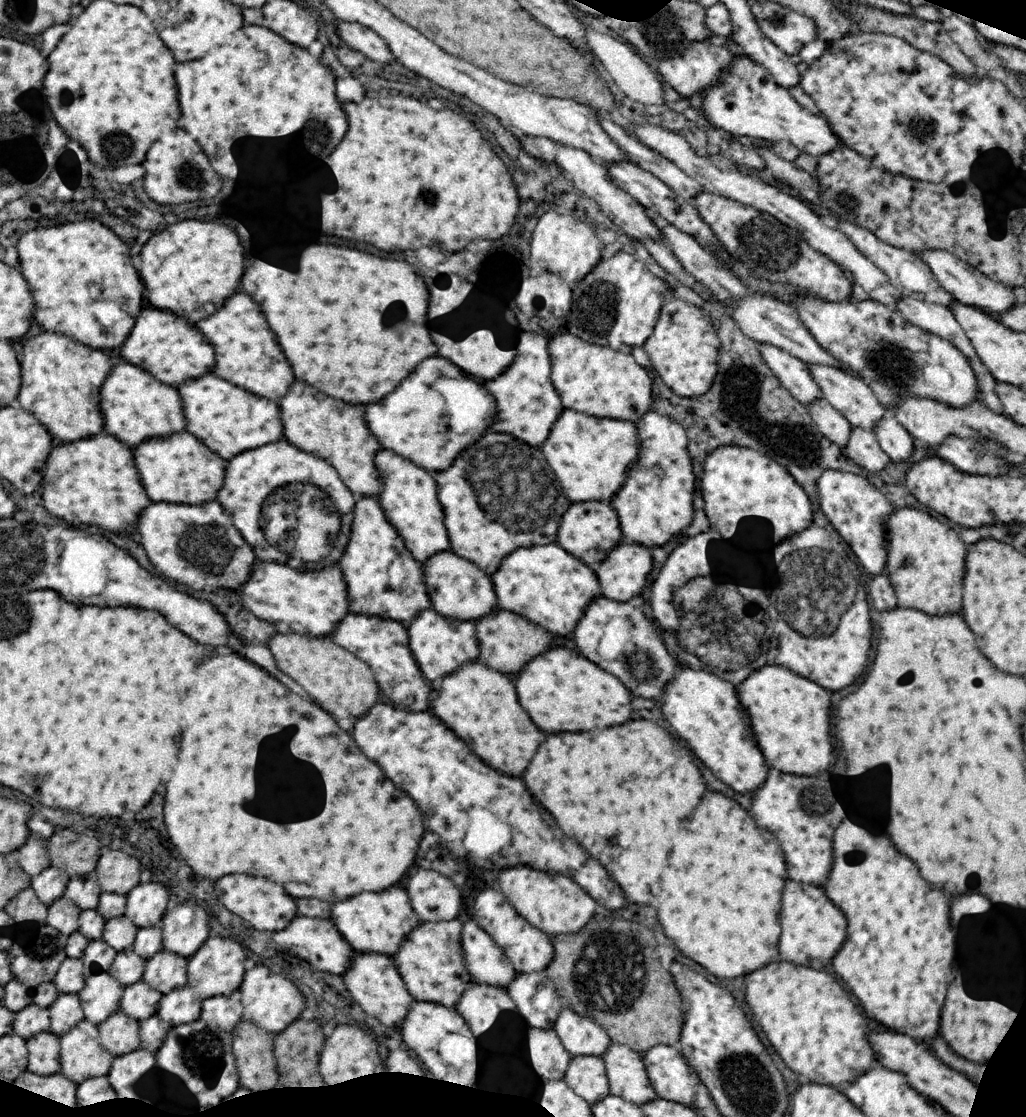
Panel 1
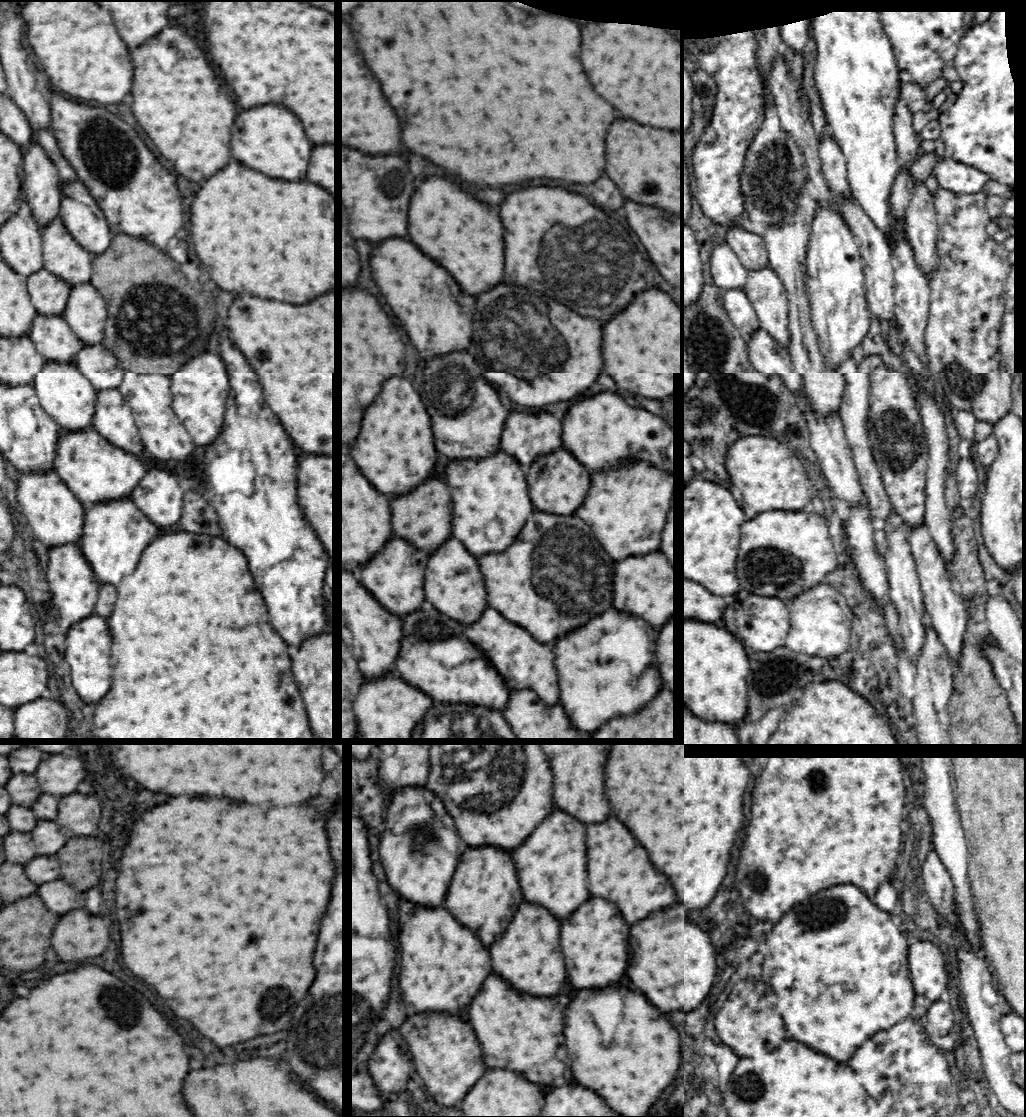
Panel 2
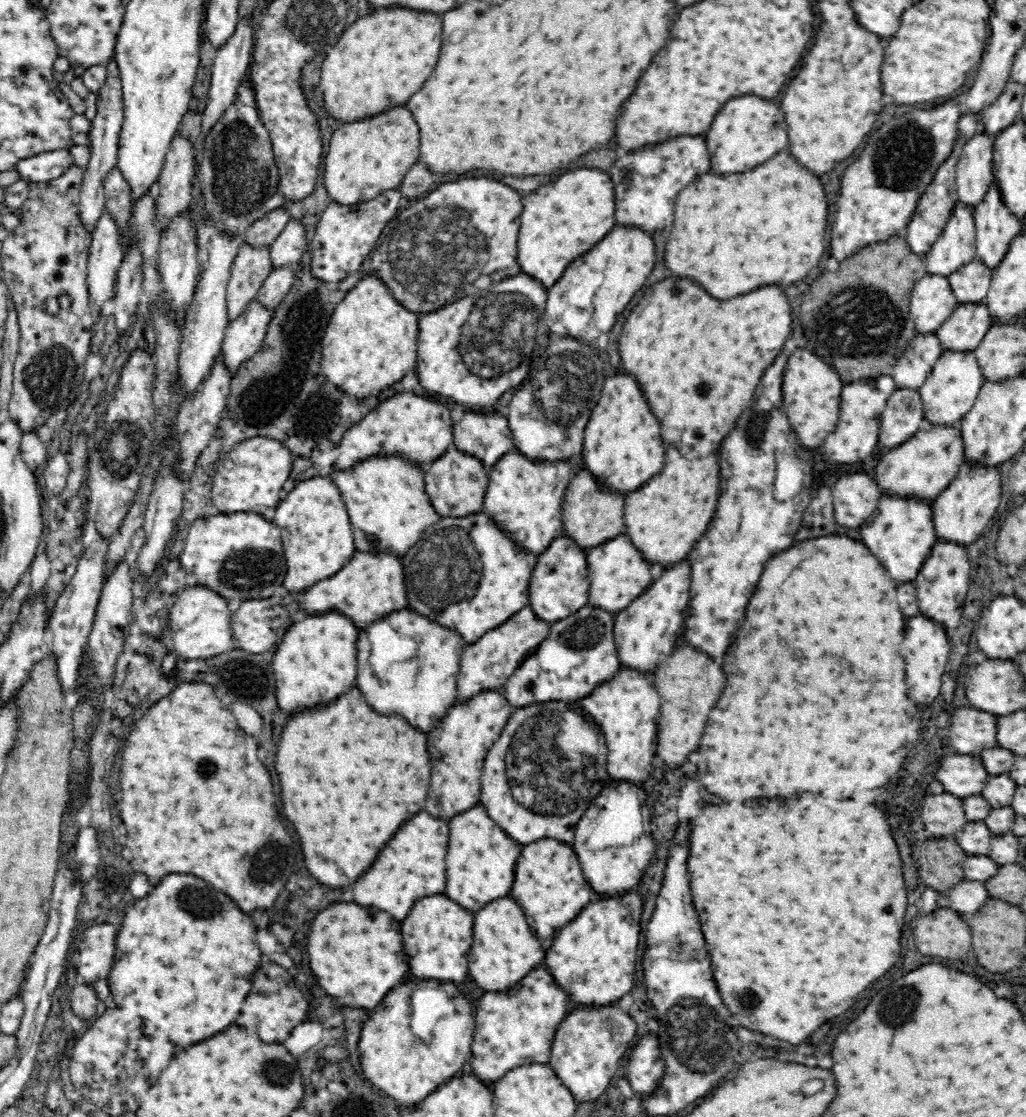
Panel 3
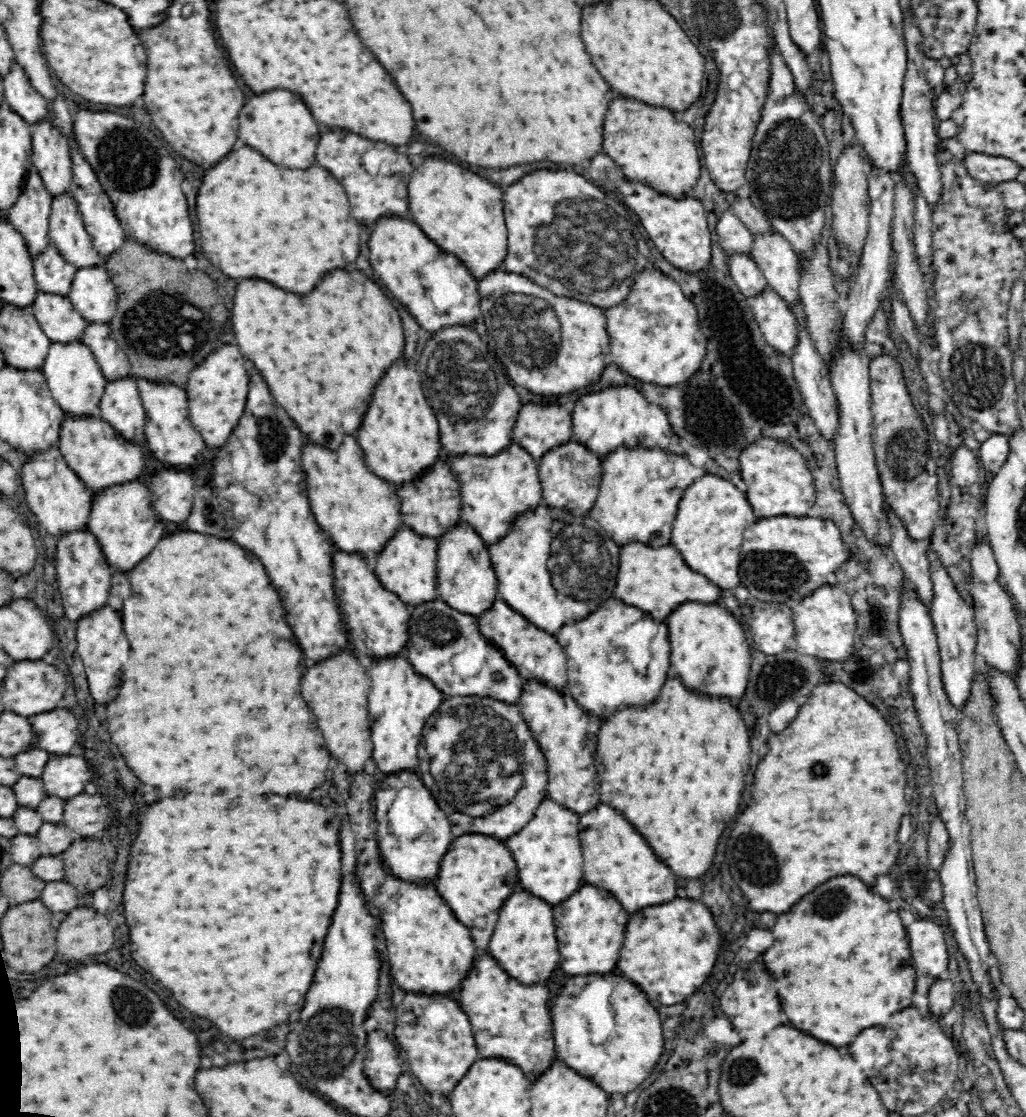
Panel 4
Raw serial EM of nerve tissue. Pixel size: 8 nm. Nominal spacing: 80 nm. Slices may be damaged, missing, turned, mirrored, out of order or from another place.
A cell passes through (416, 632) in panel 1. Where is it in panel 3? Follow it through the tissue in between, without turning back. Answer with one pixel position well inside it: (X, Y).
(617, 575)

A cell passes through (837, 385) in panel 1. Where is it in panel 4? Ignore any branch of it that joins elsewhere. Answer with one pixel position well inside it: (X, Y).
(772, 254)

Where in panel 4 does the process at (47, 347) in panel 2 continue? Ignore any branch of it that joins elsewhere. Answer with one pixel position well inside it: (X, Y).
(56, 315)

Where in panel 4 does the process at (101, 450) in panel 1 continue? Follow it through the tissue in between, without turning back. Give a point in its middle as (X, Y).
(430, 952)

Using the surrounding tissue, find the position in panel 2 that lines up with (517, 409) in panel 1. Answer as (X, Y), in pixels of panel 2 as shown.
(643, 601)

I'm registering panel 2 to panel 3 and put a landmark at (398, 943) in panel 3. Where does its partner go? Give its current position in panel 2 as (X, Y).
(637, 941)

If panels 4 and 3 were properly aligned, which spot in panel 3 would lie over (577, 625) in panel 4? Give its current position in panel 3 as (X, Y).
(448, 625)

